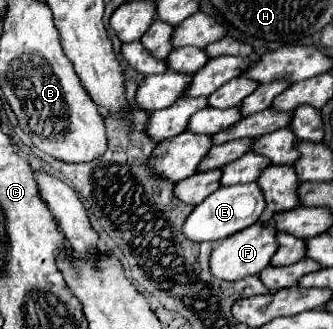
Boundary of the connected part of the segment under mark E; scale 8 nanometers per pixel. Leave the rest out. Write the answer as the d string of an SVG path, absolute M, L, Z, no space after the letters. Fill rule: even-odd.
M249 182L249 184L241 184L241 186L223 186L217 192L213 192L211 196L207 196L201 204L195 206L195 210L191 212L191 216L187 218L187 222L183 226L183 232L193 242L223 240L223 238L255 224L263 210L265 210L265 196L263 196L263 190L259 188L259 184Z

